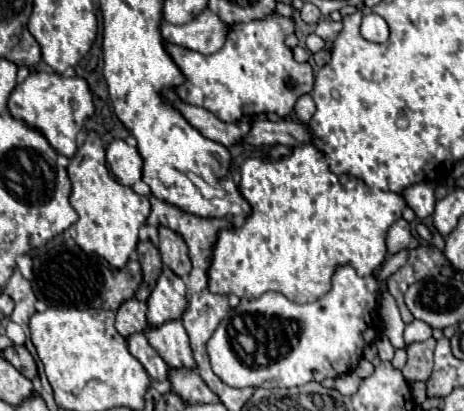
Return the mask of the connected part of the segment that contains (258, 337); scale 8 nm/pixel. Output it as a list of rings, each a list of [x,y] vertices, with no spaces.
[[[341,266],[331,276],[331,290],[327,294],[323,294],[321,298],[317,298],[315,302],[311,302],[311,304],[295,304],[295,302],[287,300],[283,294],[279,294],[279,292],[267,292],[261,298],[255,298],[255,300],[241,300],[239,306],[233,308],[221,320],[221,324],[217,326],[217,330],[213,332],[213,336],[207,342],[207,354],[209,354],[209,360],[211,360],[211,368],[219,376],[221,382],[225,382],[227,386],[235,386],[235,388],[247,388],[247,386],[251,386],[251,388],[257,388],[257,386],[261,386],[261,388],[277,388],[277,386],[279,388],[293,388],[293,386],[303,386],[303,384],[307,384],[311,380],[323,382],[325,378],[337,378],[339,374],[351,372],[351,370],[357,368],[357,364],[361,360],[363,346],[377,338],[377,324],[375,324],[377,292],[379,292],[379,284],[377,284],[375,276],[357,276],[357,272],[351,266]]]

